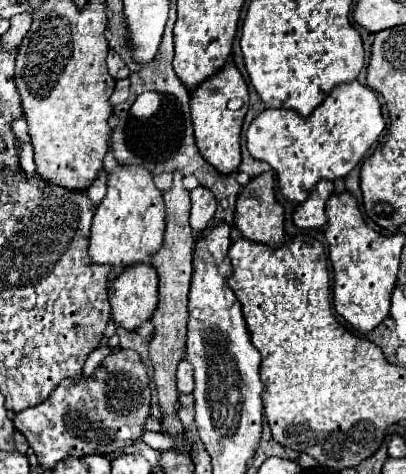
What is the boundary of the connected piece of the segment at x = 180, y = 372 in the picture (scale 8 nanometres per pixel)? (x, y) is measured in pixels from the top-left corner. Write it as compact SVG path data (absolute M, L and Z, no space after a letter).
M181 361L177 367L177 389L179 389L179 393L193 391L193 369L187 361Z

